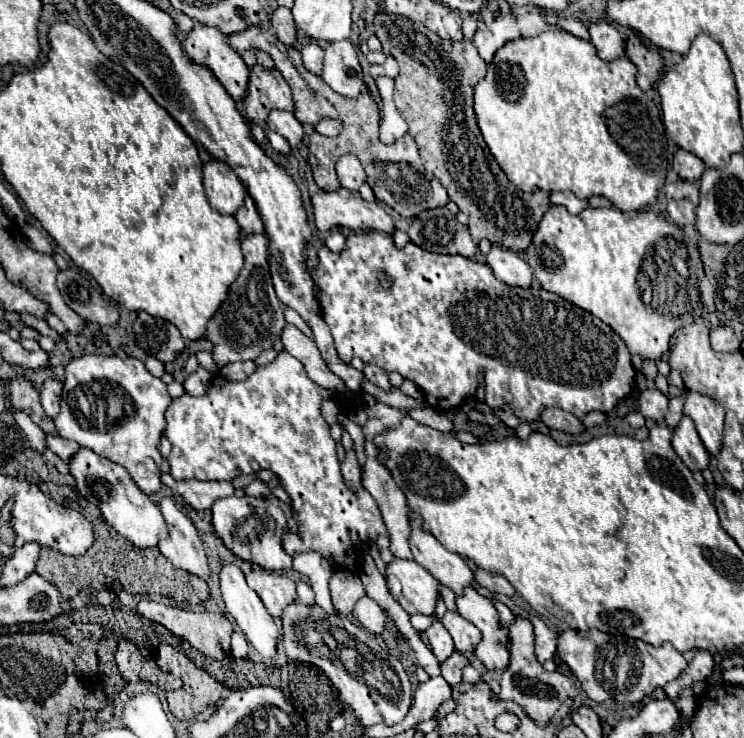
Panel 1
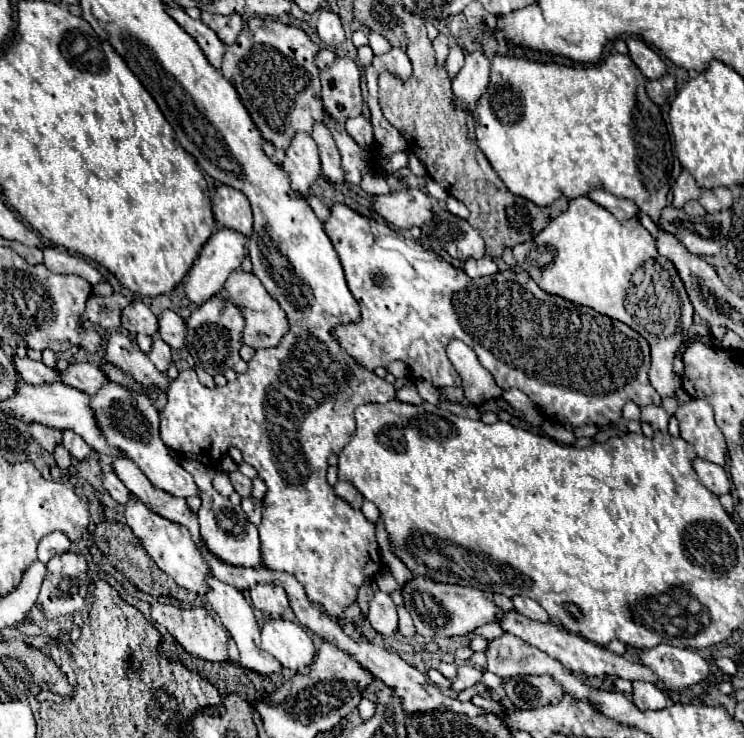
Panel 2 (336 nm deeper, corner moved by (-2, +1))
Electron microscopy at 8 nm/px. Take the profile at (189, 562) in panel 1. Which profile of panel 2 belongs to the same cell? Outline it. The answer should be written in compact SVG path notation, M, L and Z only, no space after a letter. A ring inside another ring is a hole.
M208 578L208 586L210 586L210 592L208 592L206 600L212 604L214 612L220 616L222 624L226 626L232 640L236 642L238 652L240 652L240 666L248 668L248 670L254 670L258 674L264 674L264 676L282 672L280 662L276 662L276 658L272 658L270 654L262 652L262 648L260 648L260 626L254 618L254 612L252 612L250 604L244 600L242 592L228 586L228 584L224 584L224 582L220 582L220 580L216 580L216 578Z

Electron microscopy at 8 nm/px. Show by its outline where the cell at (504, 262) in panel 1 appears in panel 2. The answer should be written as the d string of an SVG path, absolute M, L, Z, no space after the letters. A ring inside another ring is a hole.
M484 256L480 260L470 258L470 260L464 262L464 272L470 278L482 278L482 276L490 276L490 274L498 272L498 266L496 266L496 262L490 256Z

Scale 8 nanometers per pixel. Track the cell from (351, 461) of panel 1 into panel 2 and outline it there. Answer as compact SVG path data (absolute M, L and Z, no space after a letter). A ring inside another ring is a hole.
M338 482L336 486L334 486L334 492L336 492L336 496L338 498L342 498L344 502L348 502L352 508L360 508L362 506L362 502L364 502L364 498L362 498L362 494L350 484L350 482Z

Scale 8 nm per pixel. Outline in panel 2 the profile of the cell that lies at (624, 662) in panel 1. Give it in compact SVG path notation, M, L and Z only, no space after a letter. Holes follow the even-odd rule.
M660 644L652 650L642 650L640 660L650 666L670 690L686 690L710 674L710 664L688 648Z

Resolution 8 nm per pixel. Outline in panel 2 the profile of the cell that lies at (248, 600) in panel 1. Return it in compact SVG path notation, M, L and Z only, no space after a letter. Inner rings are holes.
M272 618L262 626L262 650L270 652L284 668L306 674L316 648L306 630L294 622Z

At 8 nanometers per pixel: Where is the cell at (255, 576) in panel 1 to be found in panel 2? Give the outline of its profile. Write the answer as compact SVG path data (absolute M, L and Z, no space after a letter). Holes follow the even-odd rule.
M258 584L250 588L250 600L254 608L270 618L280 618L288 608L288 596L284 588L272 584Z

